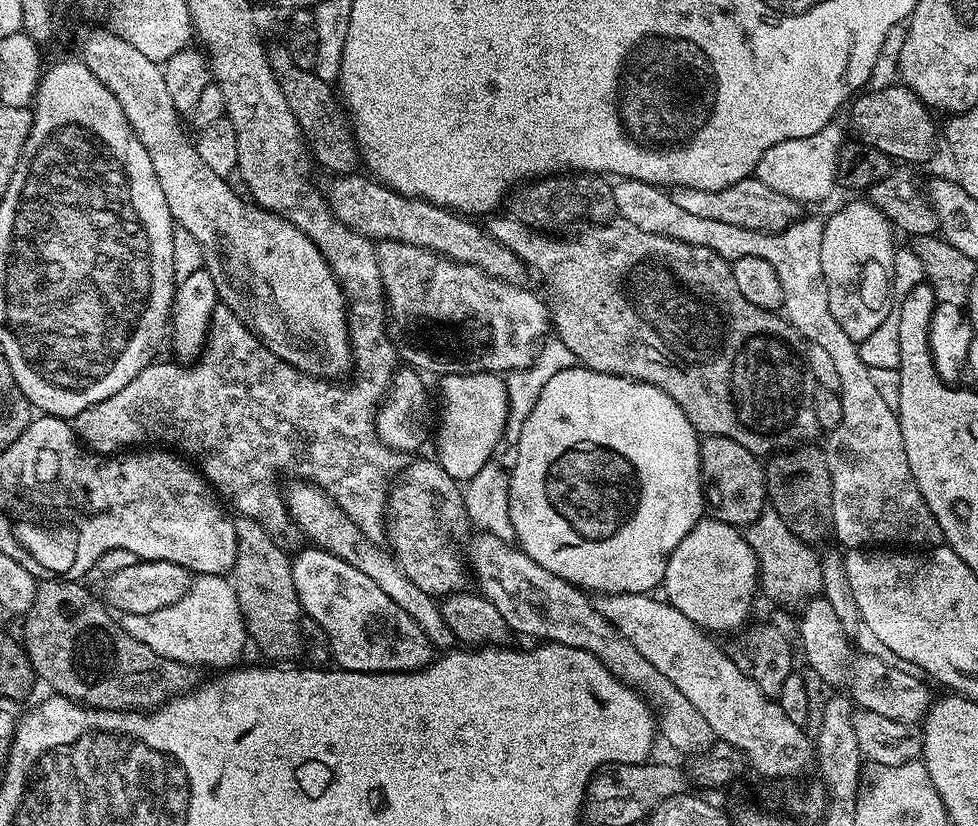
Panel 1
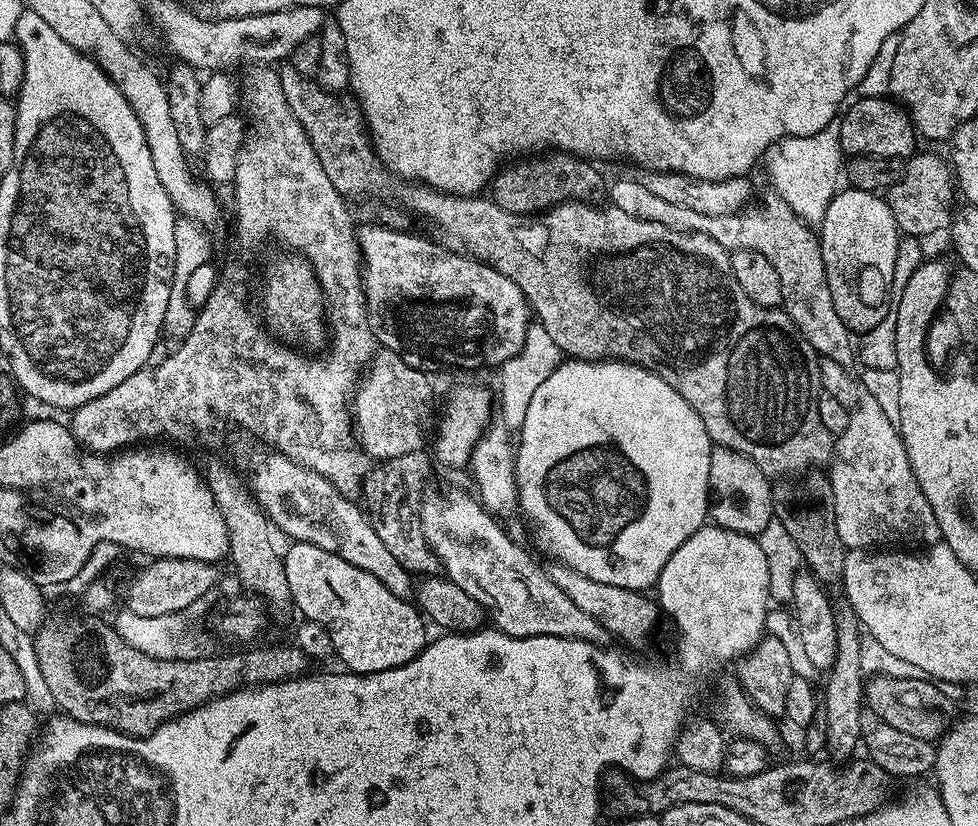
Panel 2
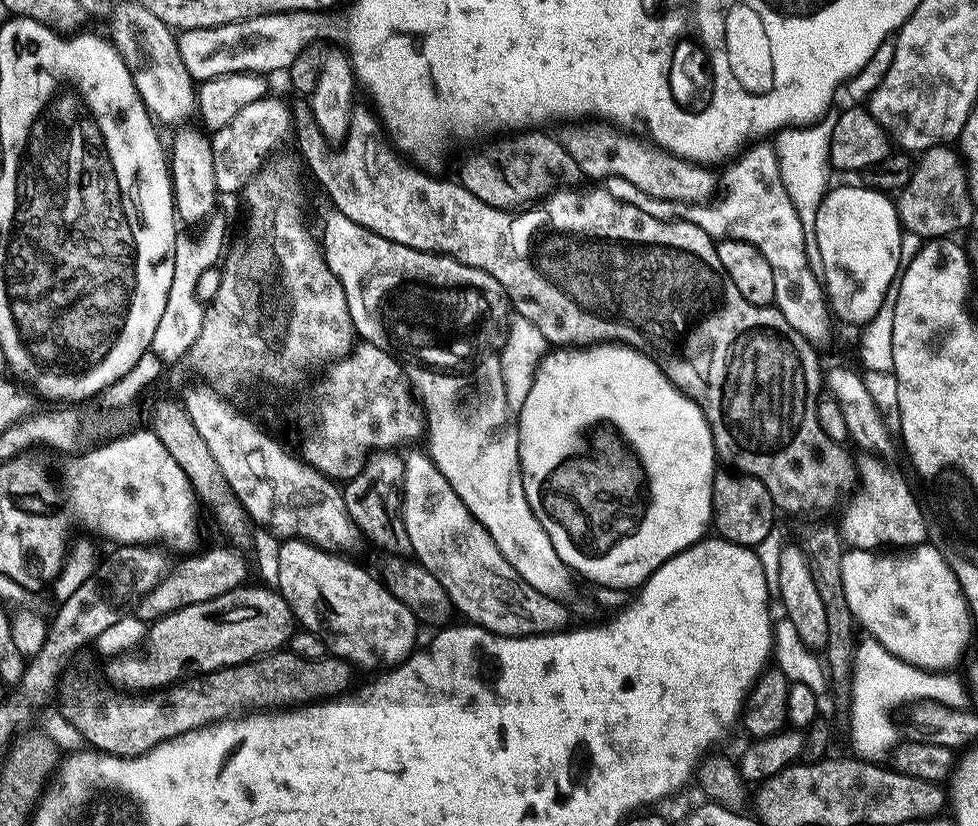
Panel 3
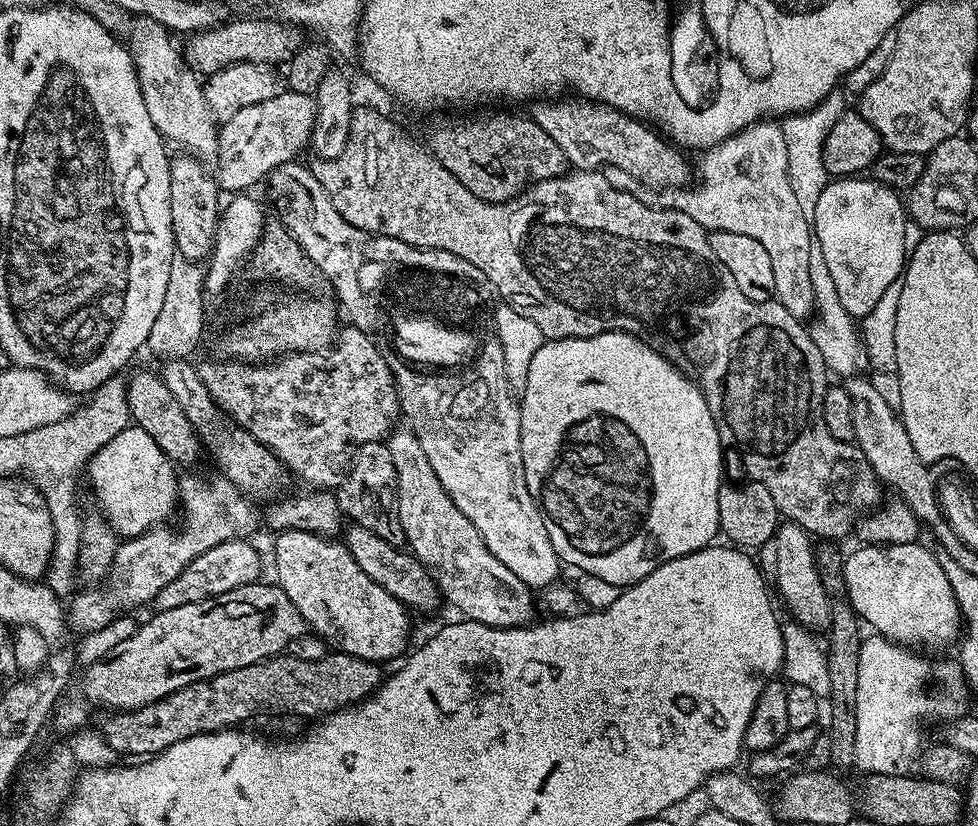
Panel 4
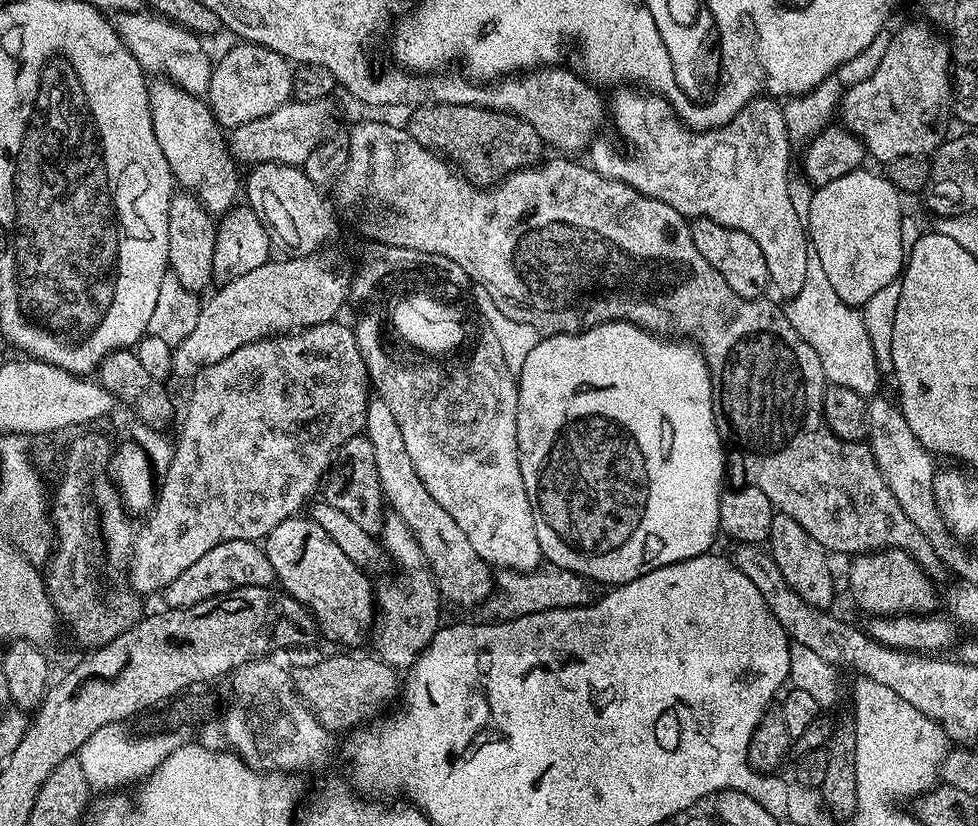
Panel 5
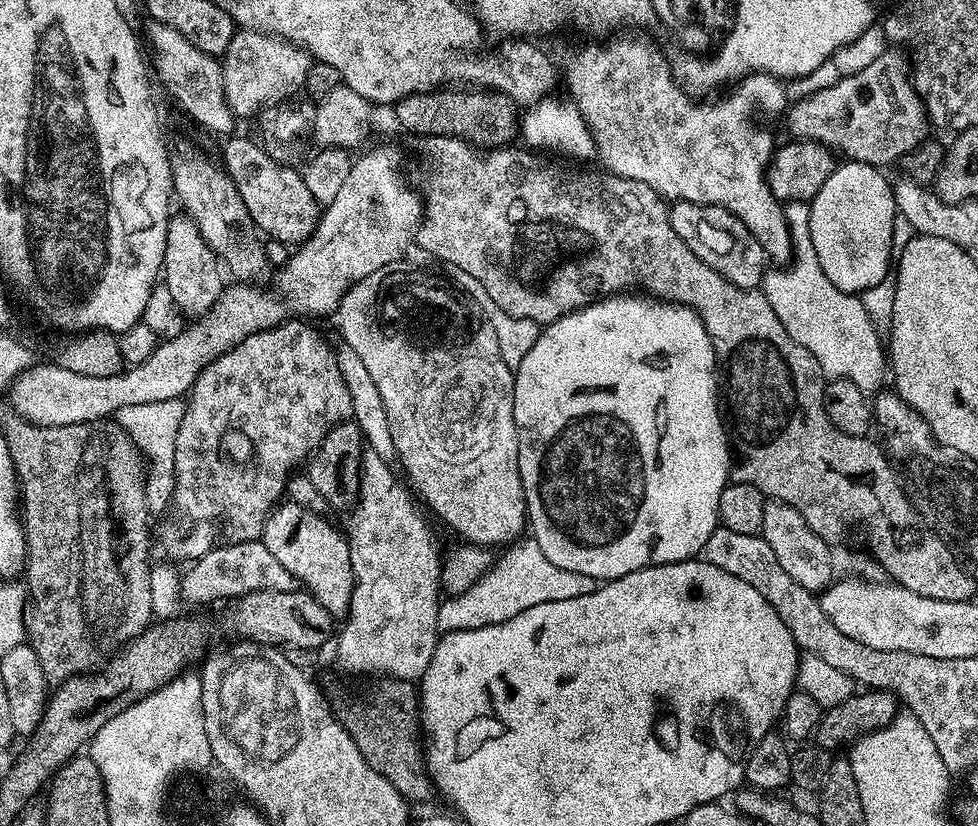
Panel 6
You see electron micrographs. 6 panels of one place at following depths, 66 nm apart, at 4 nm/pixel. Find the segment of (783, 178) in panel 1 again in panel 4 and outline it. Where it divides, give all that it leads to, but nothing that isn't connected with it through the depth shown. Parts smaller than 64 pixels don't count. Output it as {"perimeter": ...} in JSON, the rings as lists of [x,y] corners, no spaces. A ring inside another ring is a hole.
{"perimeter":[[[834,90],[808,111],[783,117],[780,124],[786,140],[786,166],[790,178],[790,190],[794,190],[794,198],[798,198],[798,206],[802,206],[802,210],[809,214],[818,206],[818,198],[830,182],[828,171],[824,166],[822,150],[834,122],[838,122],[838,118],[846,111],[843,95],[845,96],[843,91]]]}

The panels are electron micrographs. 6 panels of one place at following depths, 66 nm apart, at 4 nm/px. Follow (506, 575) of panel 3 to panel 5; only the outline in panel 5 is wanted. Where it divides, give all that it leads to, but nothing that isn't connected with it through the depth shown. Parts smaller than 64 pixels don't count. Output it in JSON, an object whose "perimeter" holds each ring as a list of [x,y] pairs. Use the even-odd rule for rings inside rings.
{"perimeter":[[[369,399],[365,427],[368,441],[374,446],[374,458],[387,503],[396,507],[393,508],[395,513],[416,535],[443,599],[453,600],[456,604],[480,604],[488,595],[491,597],[494,592],[493,569],[474,550],[470,538],[462,532],[462,526],[454,522],[454,518],[434,500],[430,490],[418,478],[418,470],[414,468],[406,442],[402,440],[402,430],[384,399]]]}

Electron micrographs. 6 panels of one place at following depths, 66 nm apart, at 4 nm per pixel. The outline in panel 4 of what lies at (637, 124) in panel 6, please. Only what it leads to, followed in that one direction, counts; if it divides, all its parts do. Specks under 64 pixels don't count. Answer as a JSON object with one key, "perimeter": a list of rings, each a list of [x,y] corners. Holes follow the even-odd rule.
{"perimeter":[[[765,118],[751,124],[749,128],[744,128],[725,140],[723,144],[716,145],[715,155],[720,156],[740,156],[740,168],[716,168],[712,176],[704,180],[701,188],[685,186],[682,188],[662,188],[654,189],[646,186],[638,178],[626,174],[626,170],[605,167],[603,169],[606,182],[614,186],[614,190],[622,190],[638,202],[646,202],[646,206],[651,208],[673,208],[682,214],[687,214],[689,218],[694,218],[708,232],[729,232],[730,234],[747,234],[749,238],[755,238],[766,254],[770,254],[770,263],[774,265],[774,282],[778,299],[790,314],[797,318],[811,317],[815,309],[814,287],[810,282],[810,248],[814,241],[814,229],[810,223],[809,213],[798,206],[798,198],[794,198],[794,190],[790,190],[790,178],[788,177],[788,167],[786,166],[786,140],[780,129],[780,124],[775,119]]]}

